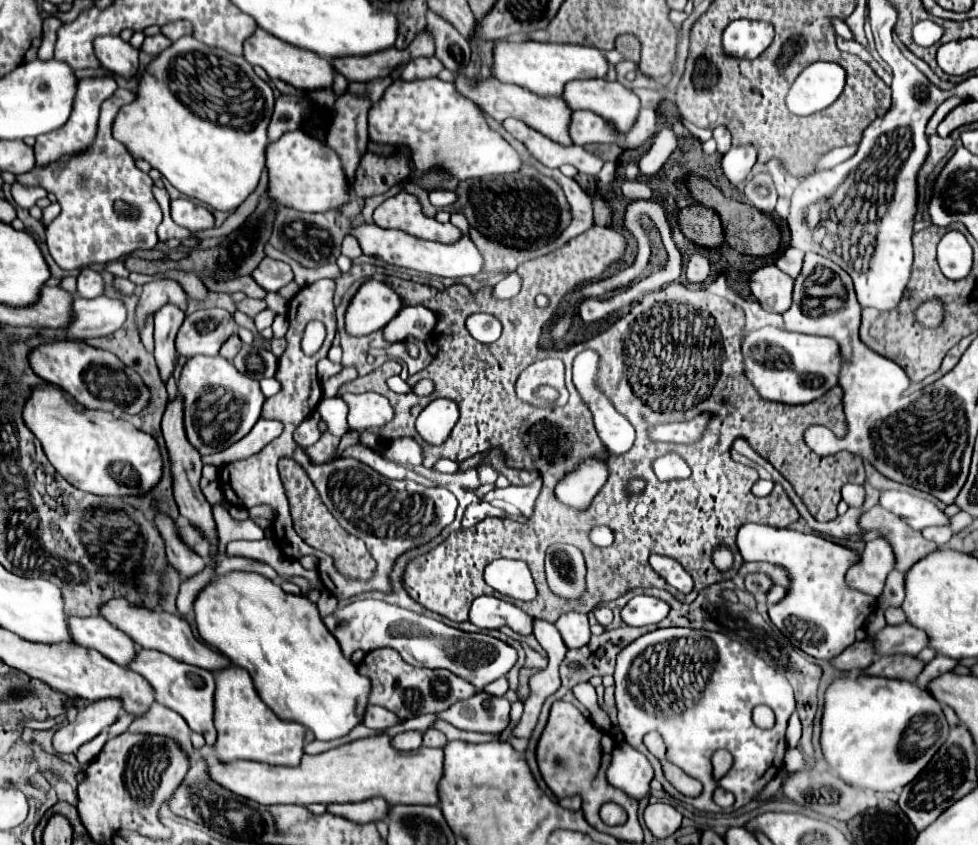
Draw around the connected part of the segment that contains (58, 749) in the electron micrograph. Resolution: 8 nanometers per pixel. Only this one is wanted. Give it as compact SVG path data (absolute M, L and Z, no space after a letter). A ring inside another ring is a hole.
M119 701L87 703L83 709L79 709L75 721L69 721L53 735L55 753L75 753L81 745L97 737L109 725L113 725L119 713L121 713Z

